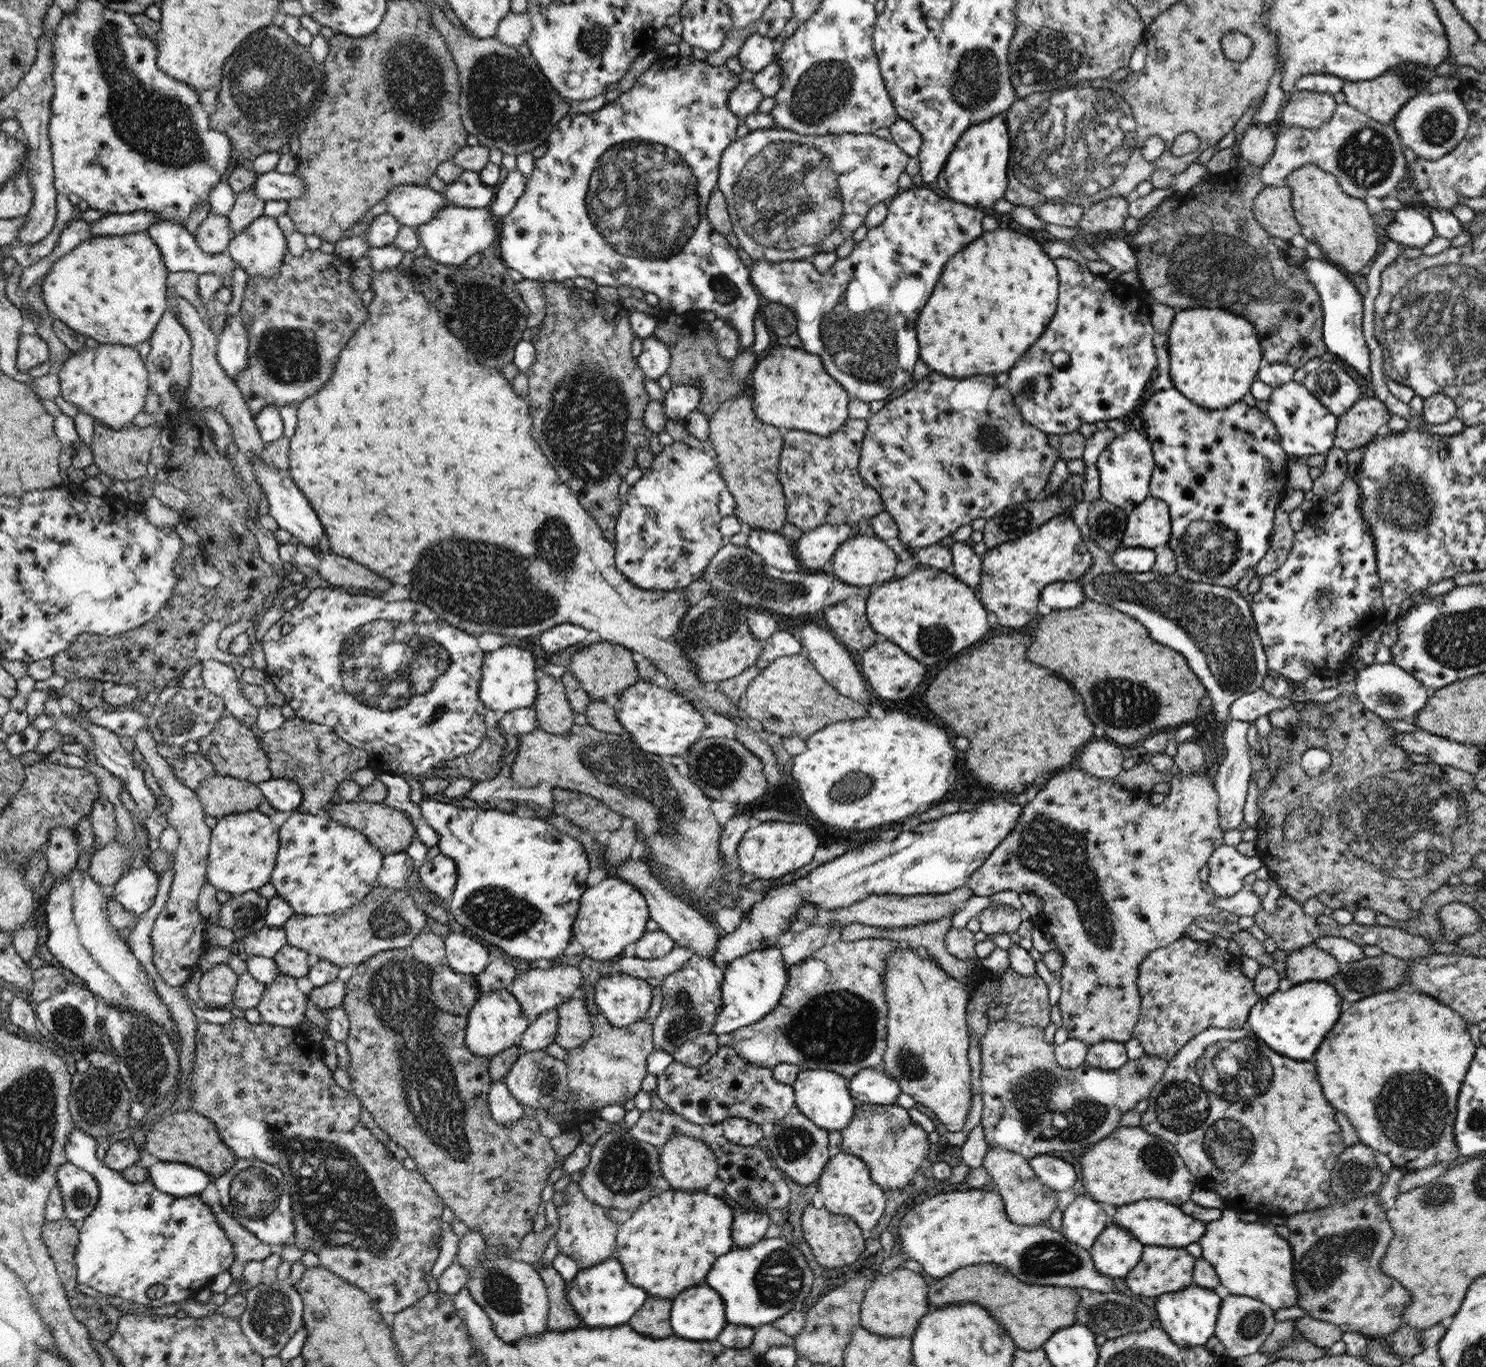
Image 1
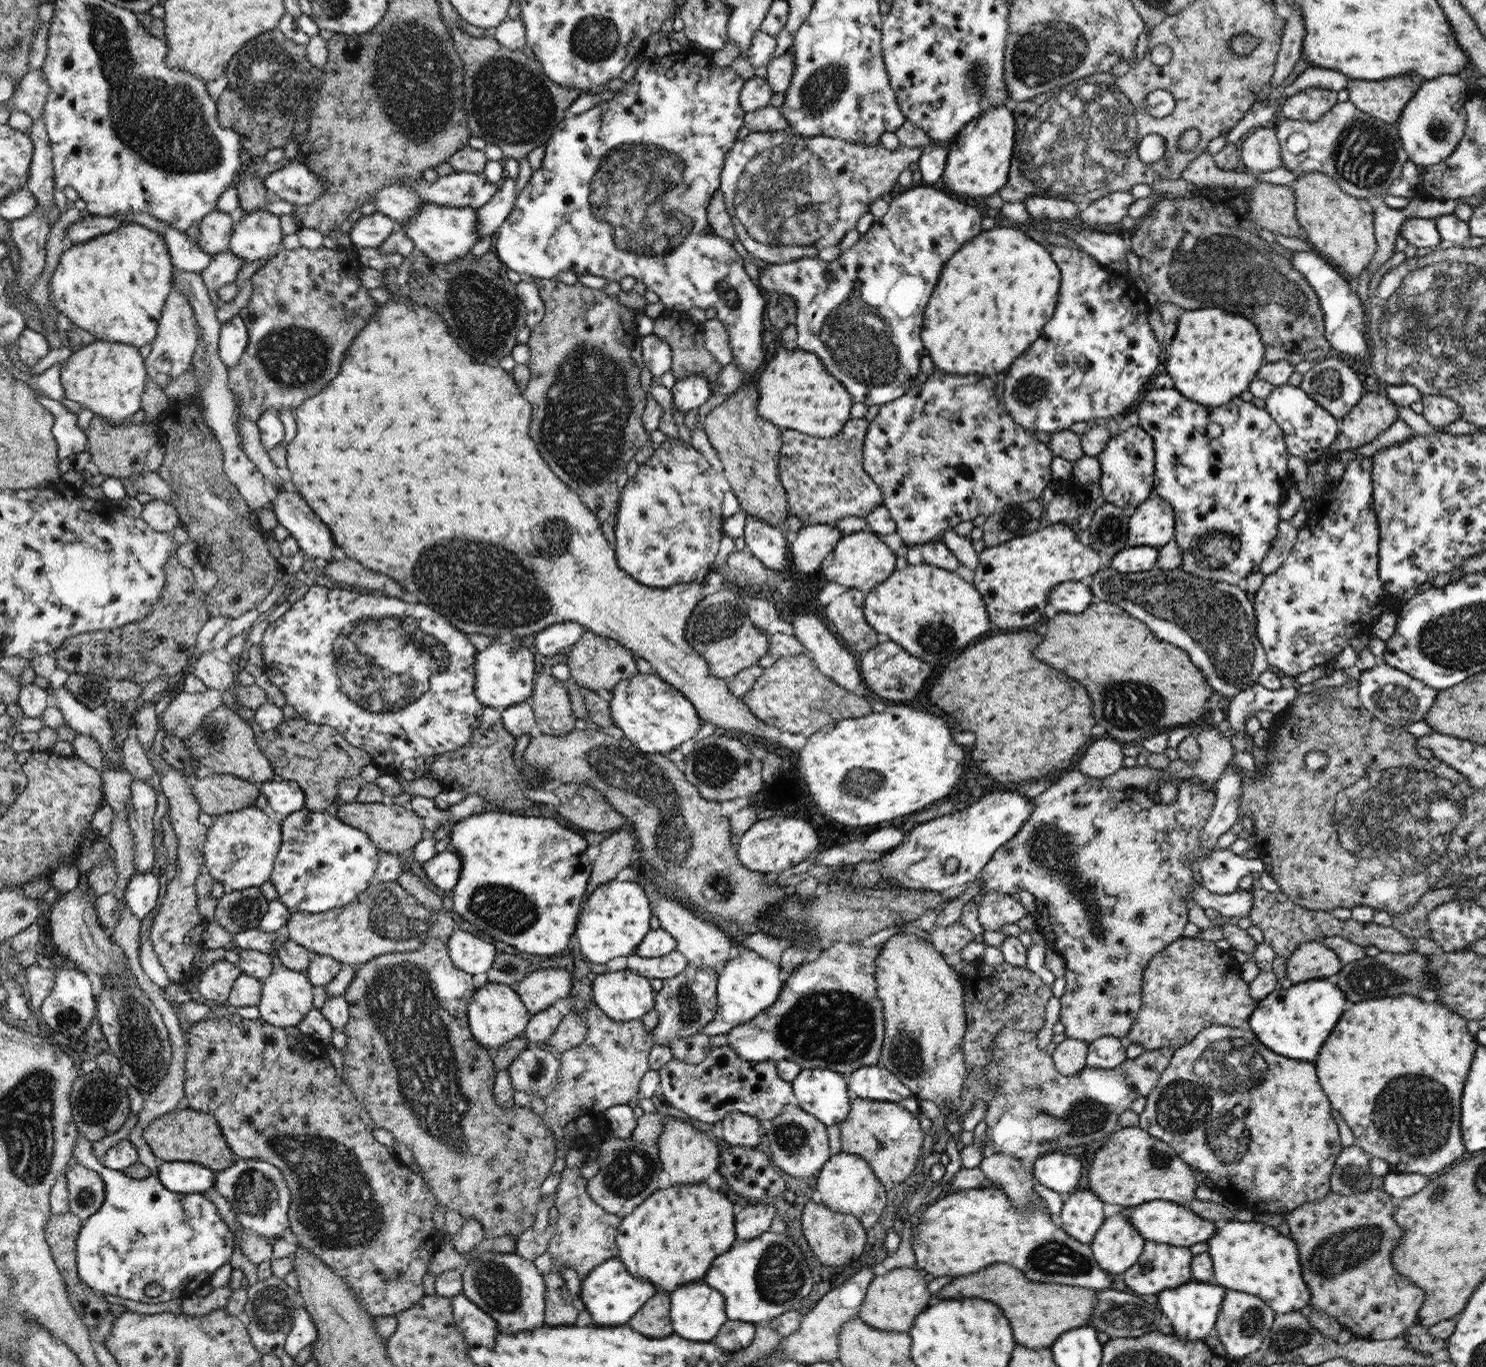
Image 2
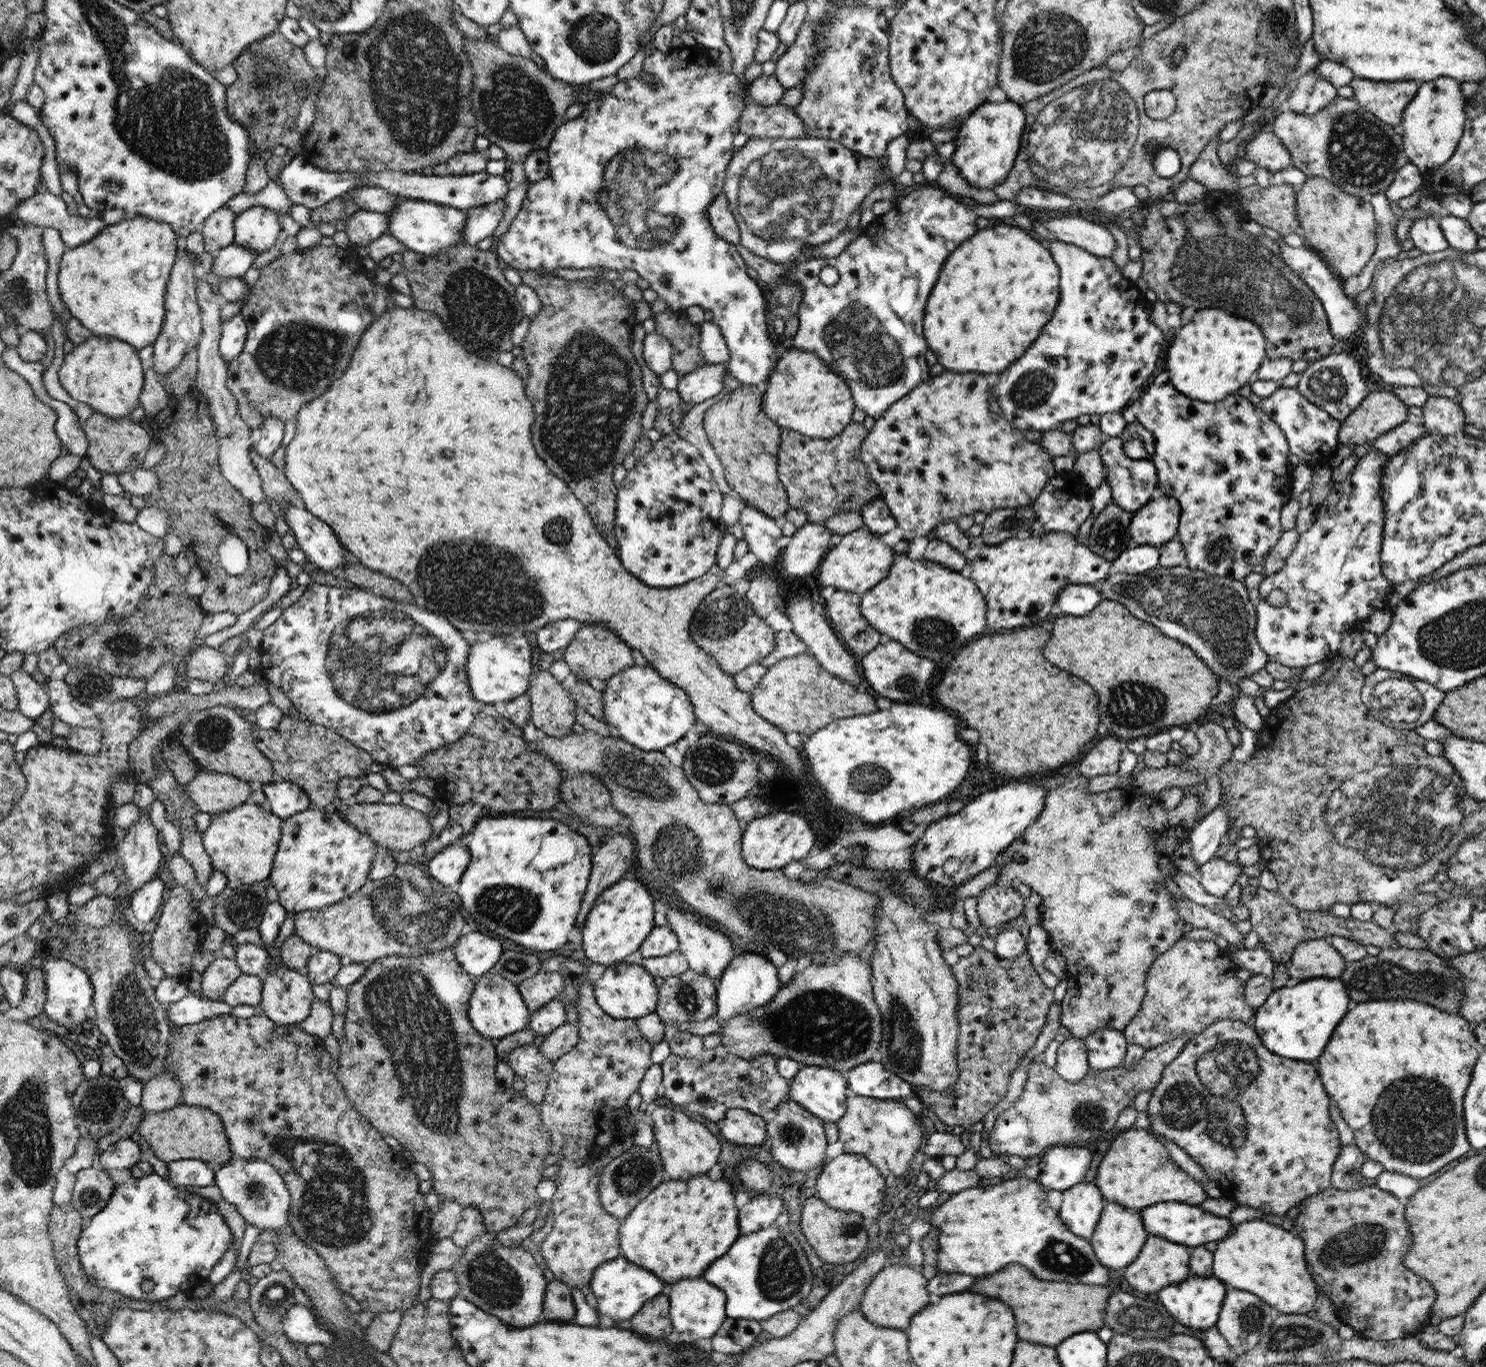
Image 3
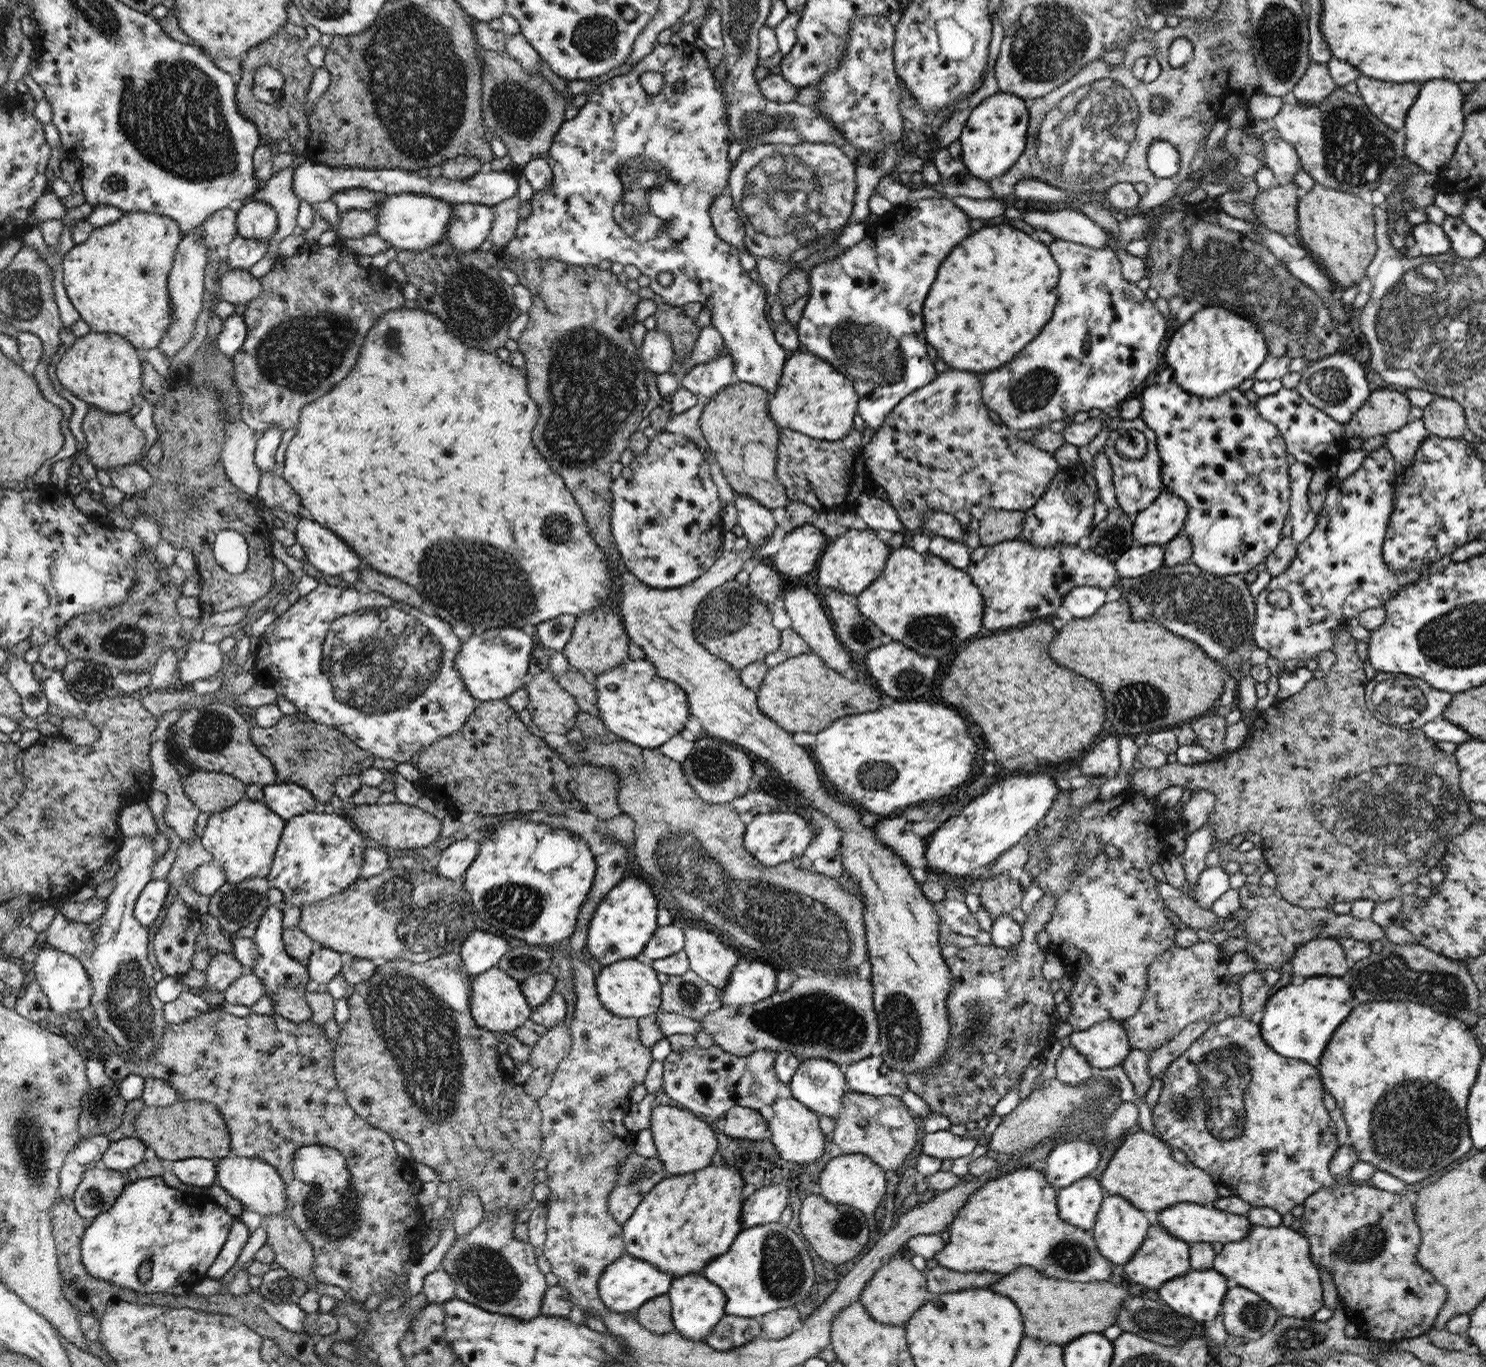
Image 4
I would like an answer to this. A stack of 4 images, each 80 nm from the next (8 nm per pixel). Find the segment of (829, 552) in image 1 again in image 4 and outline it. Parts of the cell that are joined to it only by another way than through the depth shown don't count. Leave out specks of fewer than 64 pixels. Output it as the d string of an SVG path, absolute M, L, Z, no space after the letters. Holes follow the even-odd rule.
M805 524L787 533L780 545L780 550L773 551L774 569L798 578L816 566L826 546L826 536L814 524Z

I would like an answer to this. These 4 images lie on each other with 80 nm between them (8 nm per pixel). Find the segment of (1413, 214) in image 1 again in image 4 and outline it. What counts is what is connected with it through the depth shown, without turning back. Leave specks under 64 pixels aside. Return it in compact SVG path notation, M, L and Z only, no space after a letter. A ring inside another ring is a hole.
M1431 221L1414 225L1411 234L1417 244L1415 253L1432 256L1448 252L1451 248L1450 239L1443 228Z

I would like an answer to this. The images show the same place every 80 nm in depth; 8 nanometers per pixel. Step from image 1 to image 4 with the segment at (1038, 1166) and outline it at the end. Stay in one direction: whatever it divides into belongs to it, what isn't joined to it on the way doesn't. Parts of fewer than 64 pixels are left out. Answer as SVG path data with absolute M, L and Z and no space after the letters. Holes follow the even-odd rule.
M1077 1138L1060 1143L1046 1158L1045 1179L1055 1188L1066 1188L1089 1176L1098 1166L1099 1152L1093 1143Z

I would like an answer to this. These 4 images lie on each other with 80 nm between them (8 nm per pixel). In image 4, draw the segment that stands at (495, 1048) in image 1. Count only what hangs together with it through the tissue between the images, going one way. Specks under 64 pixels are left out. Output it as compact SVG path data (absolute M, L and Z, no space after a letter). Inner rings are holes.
M494 966L482 974L471 976L471 980L473 986L470 1000L471 1015L479 1026L498 1035L512 1033L528 1020L532 1010L515 977L504 972L502 968Z

